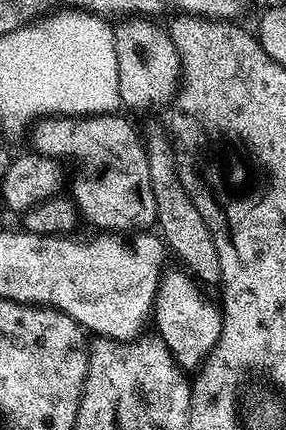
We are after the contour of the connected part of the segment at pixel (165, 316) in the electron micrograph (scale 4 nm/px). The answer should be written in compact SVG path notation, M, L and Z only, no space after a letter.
M178 271L163 276L154 301L152 321L158 325L157 338L164 341L179 367L187 373L194 373L213 353L216 341L220 341L222 312L215 304L214 308L212 304L206 303L202 296L203 288L189 274Z

